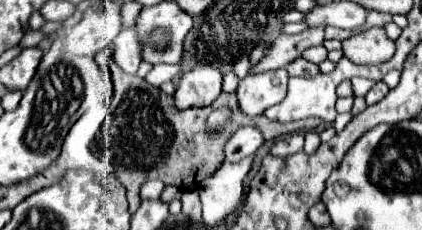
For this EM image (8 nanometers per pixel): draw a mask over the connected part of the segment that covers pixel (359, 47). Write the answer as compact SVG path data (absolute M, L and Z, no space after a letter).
M371 28L343 40L343 56L353 64L381 64L389 60L393 52L395 44L383 28Z

